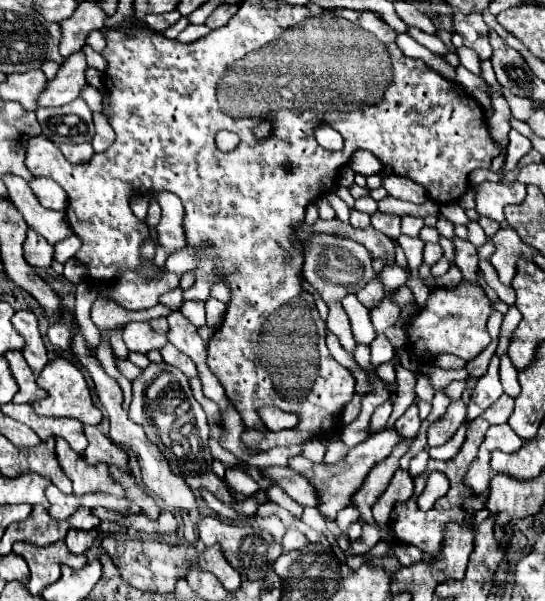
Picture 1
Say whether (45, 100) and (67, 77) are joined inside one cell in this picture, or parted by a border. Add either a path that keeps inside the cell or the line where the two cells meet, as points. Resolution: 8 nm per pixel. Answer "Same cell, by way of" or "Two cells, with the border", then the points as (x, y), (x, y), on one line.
Same cell, by way of (54, 88)

